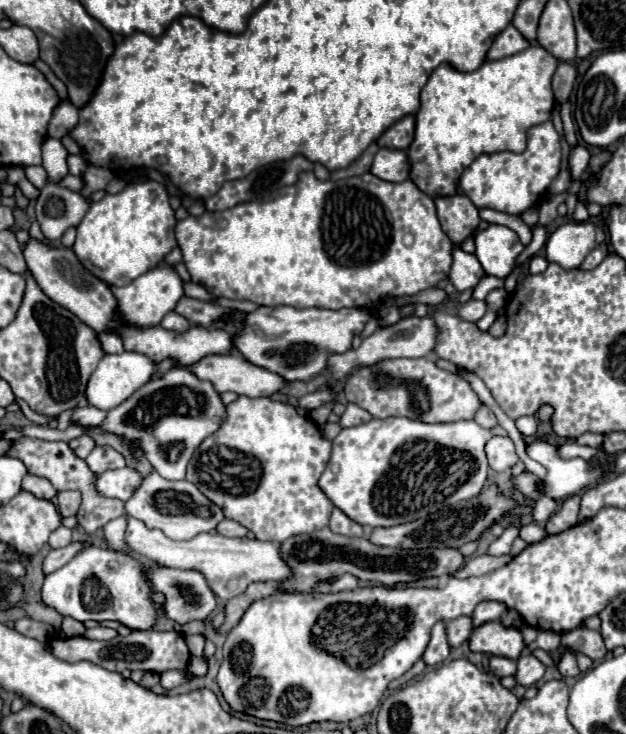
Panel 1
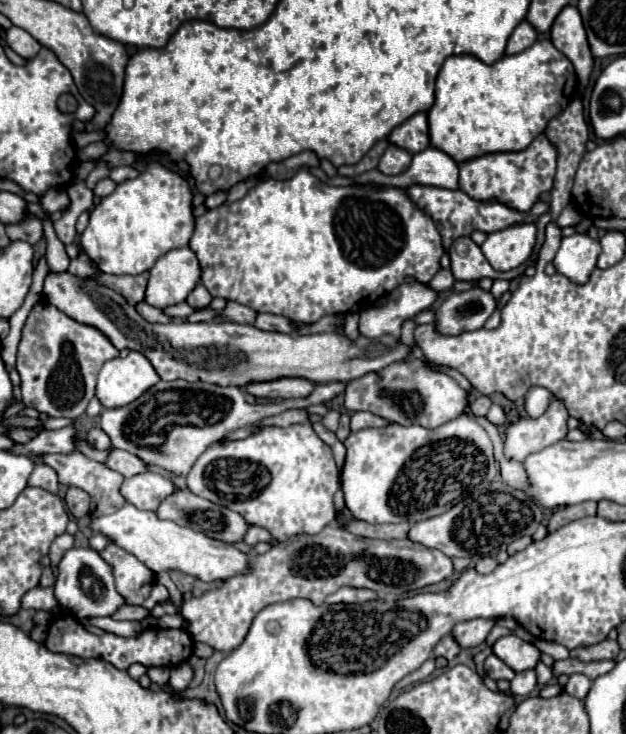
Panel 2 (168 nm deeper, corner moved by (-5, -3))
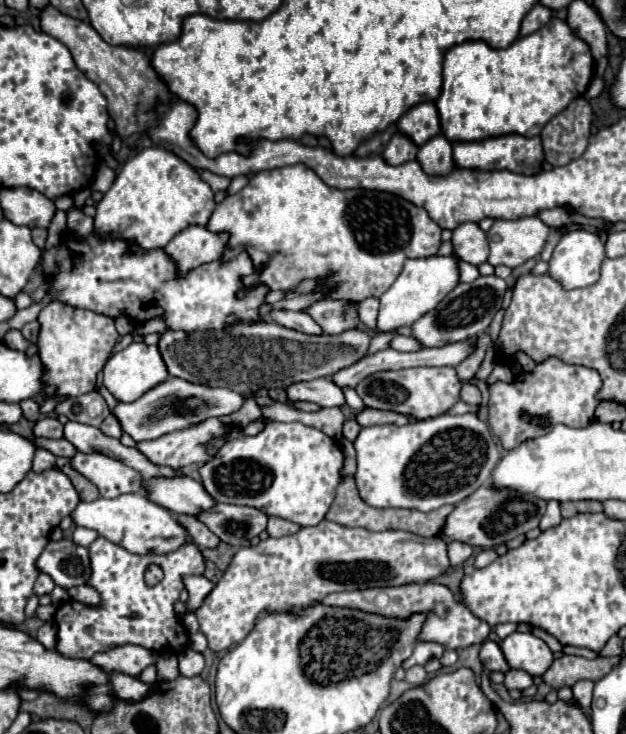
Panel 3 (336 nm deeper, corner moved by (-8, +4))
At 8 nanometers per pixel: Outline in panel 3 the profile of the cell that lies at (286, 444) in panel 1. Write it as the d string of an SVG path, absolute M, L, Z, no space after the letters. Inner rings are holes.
M268 422L268 426L258 436L240 436L224 444L224 448L220 448L220 452L200 468L200 474L202 484L216 502L252 506L260 508L268 516L280 516L300 526L316 526L320 520L324 520L334 500L334 492L342 480L342 466L344 454L340 446L324 432L300 422Z

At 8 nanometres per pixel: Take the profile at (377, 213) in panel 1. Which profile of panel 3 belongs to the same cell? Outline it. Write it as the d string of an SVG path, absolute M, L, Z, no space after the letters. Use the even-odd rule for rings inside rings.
M302 164L254 174L238 194L226 196L222 204L216 206L208 228L212 228L212 232L230 234L230 242L222 254L224 260L230 260L236 252L248 252L256 264L268 264L268 268L260 272L260 280L272 284L272 290L288 290L306 278L318 278L332 272L330 282L338 284L332 298L356 302L380 298L402 272L406 258L434 256L442 244L440 226L424 208L388 192L332 188Z

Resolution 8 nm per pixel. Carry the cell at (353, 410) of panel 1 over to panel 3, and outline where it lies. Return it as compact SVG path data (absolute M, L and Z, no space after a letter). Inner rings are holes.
M366 408L358 414L358 424L360 426L376 426L376 424L406 424L406 416L398 414L398 412L384 412L384 410L374 410L374 408Z

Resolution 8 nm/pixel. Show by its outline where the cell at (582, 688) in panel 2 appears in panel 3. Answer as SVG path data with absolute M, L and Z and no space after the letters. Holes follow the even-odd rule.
M580 680L580 682L576 682L574 688L572 688L576 702L578 702L584 710L588 710L590 704L592 704L592 688L594 688L594 682L592 682L592 680Z

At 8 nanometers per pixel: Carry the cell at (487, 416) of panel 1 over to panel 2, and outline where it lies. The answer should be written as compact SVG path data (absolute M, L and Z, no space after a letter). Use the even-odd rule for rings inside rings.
M479 397L479 399L471 401L471 411L477 417L485 417L487 411L489 411L489 407L491 407L491 399L489 397Z

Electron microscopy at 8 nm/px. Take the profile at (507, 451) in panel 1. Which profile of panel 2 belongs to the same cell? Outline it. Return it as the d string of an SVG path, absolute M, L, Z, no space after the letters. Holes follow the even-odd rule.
M553 399L551 407L539 419L515 419L505 429L505 457L525 461L527 455L561 441L567 433L567 411Z

